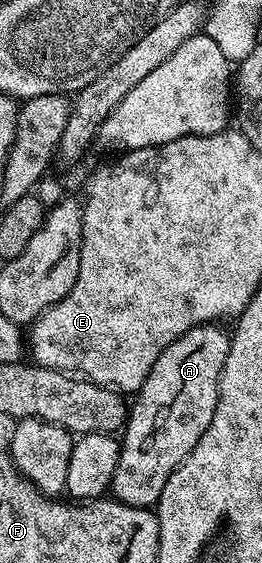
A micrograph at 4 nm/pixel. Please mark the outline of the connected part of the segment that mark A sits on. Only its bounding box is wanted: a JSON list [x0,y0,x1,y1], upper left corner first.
[108,324,230,507]

